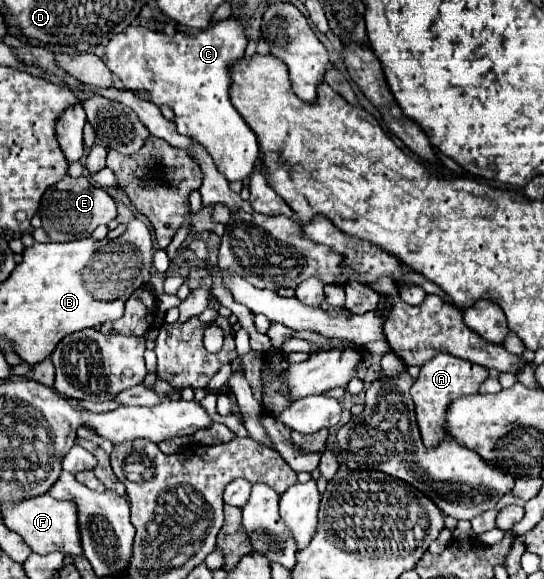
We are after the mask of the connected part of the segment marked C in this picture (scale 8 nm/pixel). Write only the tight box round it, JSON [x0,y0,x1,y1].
[103,20,259,182]

